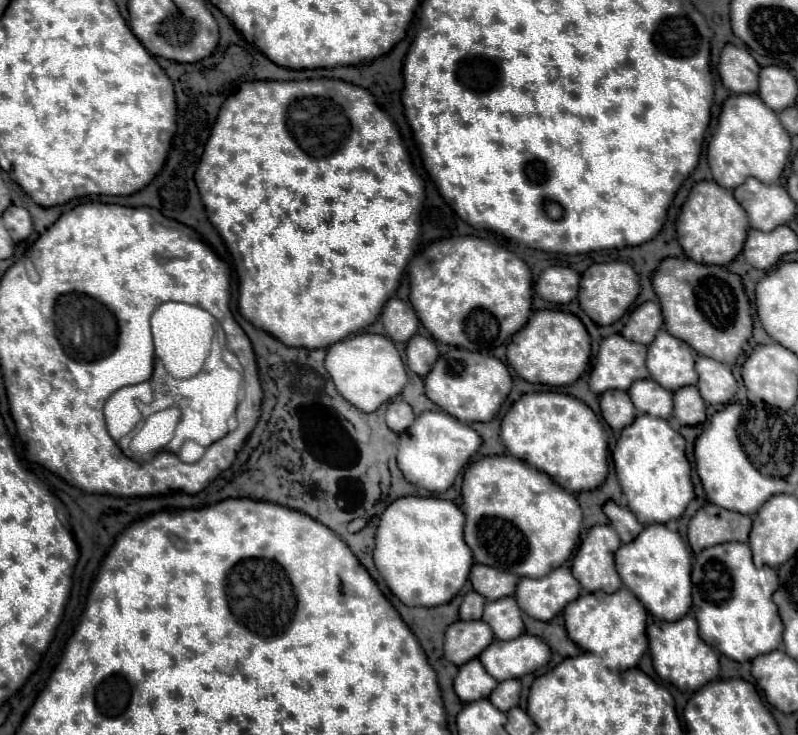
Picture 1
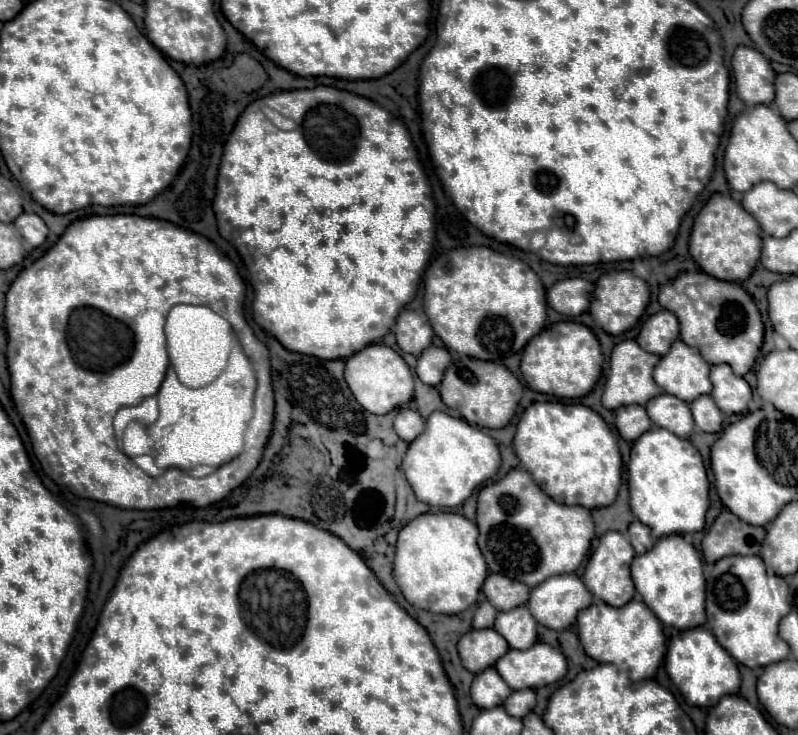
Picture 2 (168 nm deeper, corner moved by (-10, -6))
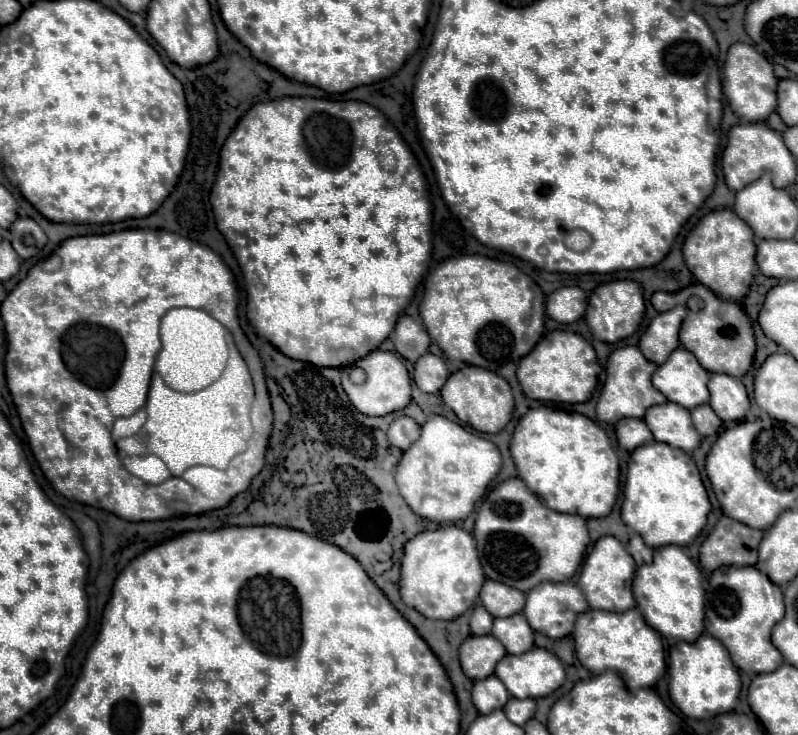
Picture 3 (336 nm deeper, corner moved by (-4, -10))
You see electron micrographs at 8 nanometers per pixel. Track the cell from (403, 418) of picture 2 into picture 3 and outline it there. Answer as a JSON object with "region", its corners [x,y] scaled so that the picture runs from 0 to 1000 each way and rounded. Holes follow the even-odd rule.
{"region":[[[499,567],[486,584],[486,600],[491,608],[509,614],[526,595],[526,578],[514,567]]]}

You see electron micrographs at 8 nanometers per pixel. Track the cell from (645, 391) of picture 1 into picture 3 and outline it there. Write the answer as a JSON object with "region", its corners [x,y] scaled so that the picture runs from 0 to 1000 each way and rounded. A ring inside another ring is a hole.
{"region":[[[832,548],[812,556],[807,573],[822,600],[837,603],[860,616],[867,616],[880,600],[877,589],[872,589],[867,578],[865,559],[847,548]]]}

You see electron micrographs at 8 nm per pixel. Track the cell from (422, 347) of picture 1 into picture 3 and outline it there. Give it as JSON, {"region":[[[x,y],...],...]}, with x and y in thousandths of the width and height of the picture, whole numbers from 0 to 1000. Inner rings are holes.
{"region":[[[534,480],[531,486],[526,486],[519,494],[519,518],[521,518],[524,529],[531,535],[541,535],[541,537],[551,535],[561,510],[564,510],[561,499],[559,499],[556,488],[549,483]]]}

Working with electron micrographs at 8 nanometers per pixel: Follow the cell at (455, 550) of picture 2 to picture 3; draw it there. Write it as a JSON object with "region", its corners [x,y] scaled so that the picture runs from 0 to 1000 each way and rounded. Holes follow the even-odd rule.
{"region":[[[554,714],[546,722],[524,725],[506,741],[501,810],[506,820],[536,842],[571,842],[584,834],[609,790],[594,731],[571,714]]]}

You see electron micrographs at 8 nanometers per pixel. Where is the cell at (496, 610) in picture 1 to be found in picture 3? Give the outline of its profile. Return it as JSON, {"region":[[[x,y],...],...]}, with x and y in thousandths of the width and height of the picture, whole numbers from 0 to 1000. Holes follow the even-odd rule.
{"region":[[[654,834],[634,842],[619,842],[617,864],[629,872],[637,888],[659,888],[669,880],[669,859]]]}

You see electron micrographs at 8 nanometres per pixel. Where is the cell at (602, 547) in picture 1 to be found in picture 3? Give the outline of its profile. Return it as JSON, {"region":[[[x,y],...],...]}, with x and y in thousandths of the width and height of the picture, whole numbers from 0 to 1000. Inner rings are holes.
{"region":[[[754,731],[747,736],[742,752],[734,758],[734,763],[729,769],[724,799],[729,801],[734,818],[742,829],[787,831],[794,826],[794,810],[792,810],[794,777],[797,777],[797,769],[794,769],[789,752],[779,744],[779,739],[769,731]]]}

